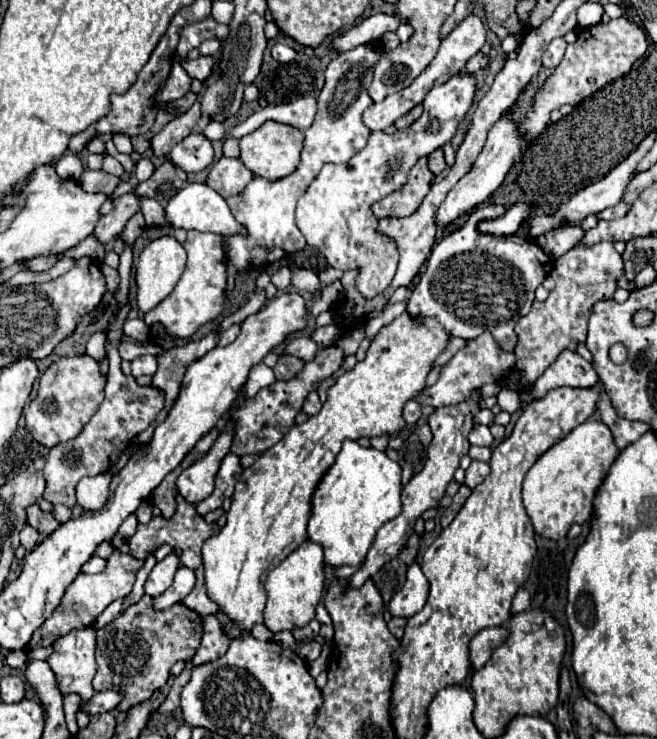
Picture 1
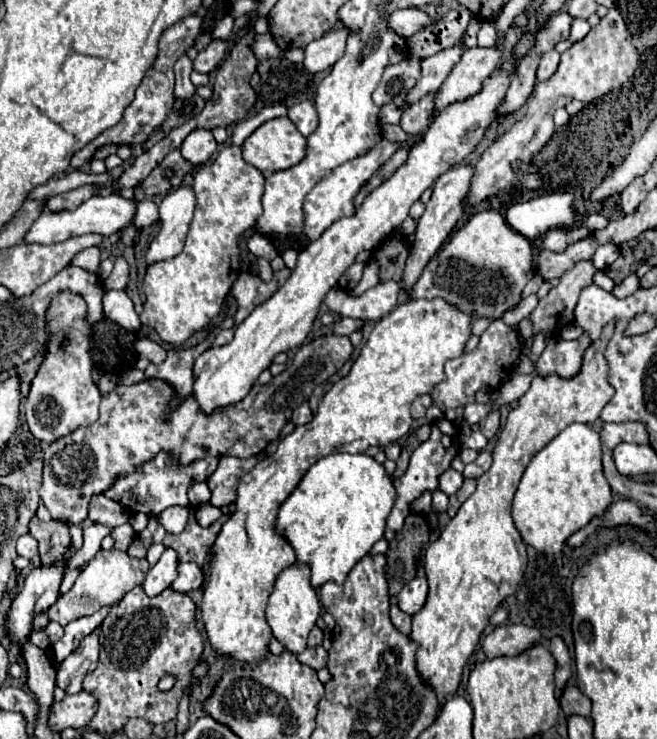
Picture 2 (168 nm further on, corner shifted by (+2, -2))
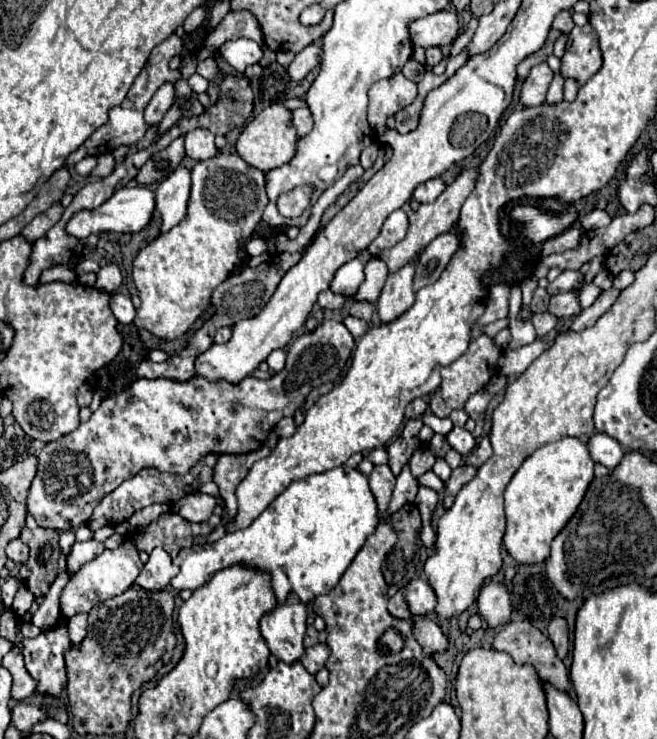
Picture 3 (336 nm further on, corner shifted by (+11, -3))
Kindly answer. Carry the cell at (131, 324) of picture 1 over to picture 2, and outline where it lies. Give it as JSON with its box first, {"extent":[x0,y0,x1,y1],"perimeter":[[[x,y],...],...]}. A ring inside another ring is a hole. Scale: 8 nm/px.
{"extent":[103,289,141,331],"perimeter":[[[107,289],[103,295],[103,311],[105,317],[115,321],[127,331],[137,331],[141,327],[137,313],[133,311],[133,301],[127,297],[125,291]]]}

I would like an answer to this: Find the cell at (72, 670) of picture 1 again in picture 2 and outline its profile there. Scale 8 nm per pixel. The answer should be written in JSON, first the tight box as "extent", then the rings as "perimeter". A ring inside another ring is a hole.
{"extent":[57,635,99,693],"perimeter":[[[87,635],[77,651],[69,655],[65,661],[57,665],[57,687],[65,693],[79,693],[83,691],[83,679],[89,671],[95,669],[99,659],[99,641],[97,635]]]}

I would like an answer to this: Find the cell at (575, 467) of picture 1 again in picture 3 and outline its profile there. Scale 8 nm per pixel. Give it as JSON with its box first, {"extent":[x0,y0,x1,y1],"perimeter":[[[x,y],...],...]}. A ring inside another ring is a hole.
{"extent":[504,436,594,564],"perimeter":[[[568,436],[558,442],[546,444],[538,448],[530,458],[526,458],[504,494],[506,552],[520,564],[544,562],[550,556],[550,542],[574,516],[592,478],[594,460],[590,458],[588,446],[578,438]]]}

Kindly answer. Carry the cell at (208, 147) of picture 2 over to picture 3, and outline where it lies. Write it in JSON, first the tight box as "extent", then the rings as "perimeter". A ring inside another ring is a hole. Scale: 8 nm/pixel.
{"extent":[186,128,218,160],"perimeter":[[[196,128],[186,134],[186,156],[194,160],[208,160],[218,154],[214,146],[214,134],[206,128]]]}

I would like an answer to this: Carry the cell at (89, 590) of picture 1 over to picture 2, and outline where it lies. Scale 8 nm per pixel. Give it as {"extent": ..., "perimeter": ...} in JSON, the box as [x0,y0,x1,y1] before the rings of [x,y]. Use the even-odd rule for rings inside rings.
{"extent":[47,549,149,625],"perimeter":[[[109,549],[109,551],[99,551],[81,571],[81,575],[77,577],[75,585],[47,611],[49,621],[55,621],[59,625],[67,625],[75,619],[93,615],[95,611],[99,611],[105,605],[113,605],[117,601],[121,601],[125,597],[127,591],[131,591],[133,587],[141,585],[145,579],[145,573],[149,569],[147,559],[135,559],[129,557],[125,551],[117,551],[117,549]]]}

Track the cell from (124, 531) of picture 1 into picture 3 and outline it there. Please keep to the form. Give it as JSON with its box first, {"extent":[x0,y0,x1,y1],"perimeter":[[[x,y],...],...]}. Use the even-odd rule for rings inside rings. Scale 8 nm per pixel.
{"extent":[68,540,104,576],"perimeter":[[[86,540],[86,542],[74,542],[70,554],[68,554],[68,576],[74,576],[86,562],[94,560],[98,554],[104,552],[104,544],[96,540]]]}

